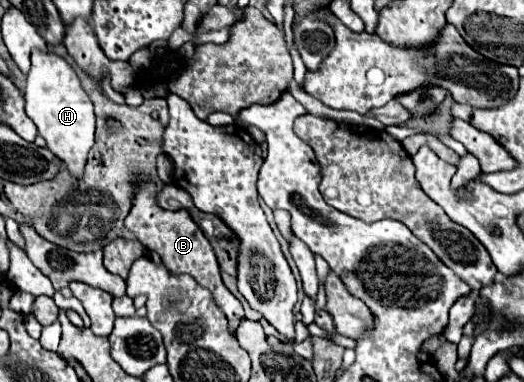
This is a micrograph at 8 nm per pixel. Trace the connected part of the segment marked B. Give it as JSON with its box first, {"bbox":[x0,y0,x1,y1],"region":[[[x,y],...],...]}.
{"bbox":[125,183,245,335],"region":[[[141,183],[137,187],[137,195],[133,201],[133,209],[125,219],[125,227],[129,231],[133,231],[137,235],[137,239],[149,247],[151,251],[155,251],[163,265],[171,271],[171,273],[187,273],[191,275],[199,285],[207,287],[217,305],[223,309],[223,313],[229,319],[229,331],[231,335],[235,335],[239,323],[245,319],[245,311],[241,307],[241,303],[231,295],[231,291],[223,285],[221,281],[221,273],[219,273],[219,263],[215,259],[213,247],[207,241],[207,237],[203,235],[203,231],[195,225],[195,221],[191,221],[187,211],[163,211],[157,203],[155,203],[155,185],[153,183]]]}

